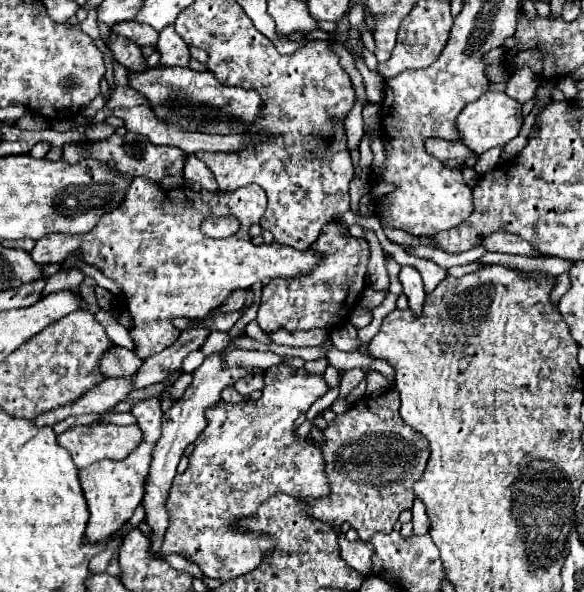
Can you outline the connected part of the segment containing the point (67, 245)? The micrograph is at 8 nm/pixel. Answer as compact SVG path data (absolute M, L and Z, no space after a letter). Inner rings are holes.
M136 178L128 186L124 200L116 208L106 212L92 228L92 232L78 236L60 236L60 234L44 236L36 242L32 250L32 260L36 264L54 264L74 254L86 264L98 268L106 278L120 284L122 292L114 296L114 302L122 304L132 316L132 326L128 328L128 332L134 340L134 354L138 358L150 358L152 354L162 352L178 338L180 330L172 326L174 318L190 318L190 320L206 318L212 310L220 308L222 302L238 288L250 288L256 282L272 280L276 276L284 276L290 280L292 276L310 272L316 266L320 256L316 256L314 252L296 252L294 248L282 248L277 242L265 246L252 244L248 228L252 224L259 223L266 211L267 201L266 192L256 184L238 188L236 192L206 192L206 190L192 192L188 188L176 188L166 192L148 178ZM230 210L240 220L240 230L236 232L236 236L216 240L200 232L200 224L204 218L212 214L214 216L230 214Z

